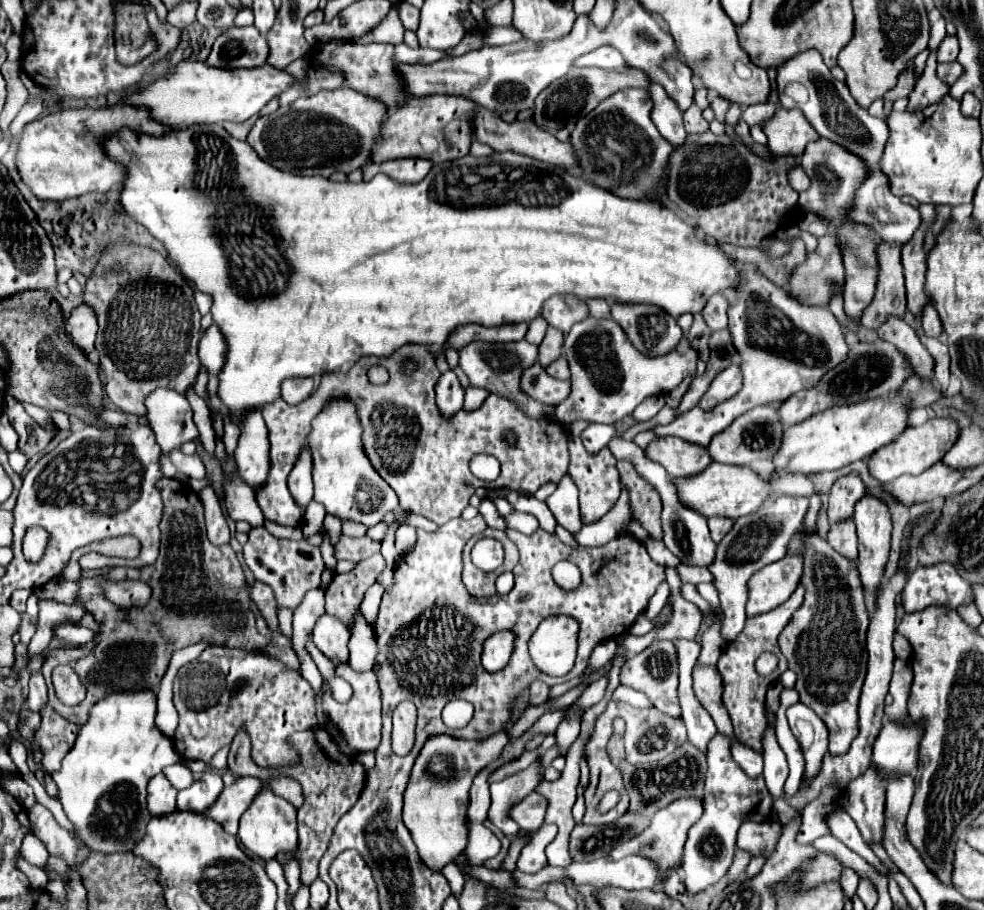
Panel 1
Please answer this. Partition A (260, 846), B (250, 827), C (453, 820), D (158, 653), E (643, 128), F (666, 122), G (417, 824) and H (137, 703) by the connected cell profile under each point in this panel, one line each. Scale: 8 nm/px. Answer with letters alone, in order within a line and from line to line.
A B
C G
D
E
F
H

